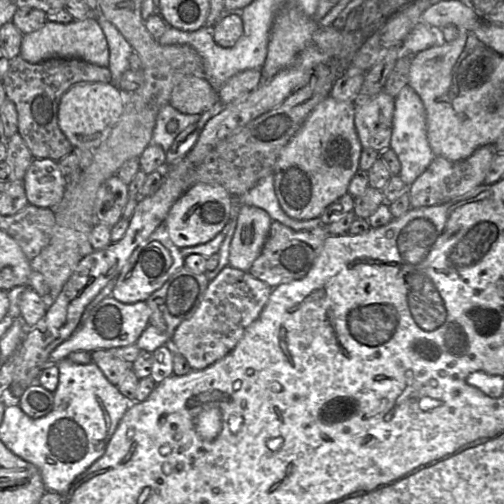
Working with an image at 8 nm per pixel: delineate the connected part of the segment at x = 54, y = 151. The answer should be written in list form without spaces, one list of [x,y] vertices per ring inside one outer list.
[[[20,55],[10,60],[2,83],[6,96],[16,107],[18,132],[34,158],[59,161],[73,152],[74,147],[58,124],[58,109],[62,95],[79,82],[111,82],[108,67],[98,66],[77,58],[53,58],[32,64]]]

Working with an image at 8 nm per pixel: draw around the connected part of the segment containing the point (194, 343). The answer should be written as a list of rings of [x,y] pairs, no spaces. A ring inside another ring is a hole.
[[[227,265],[209,281],[193,314],[175,329],[170,341],[174,352],[182,355],[192,370],[203,370],[221,360],[236,347],[246,328],[258,318],[272,289],[248,271]]]

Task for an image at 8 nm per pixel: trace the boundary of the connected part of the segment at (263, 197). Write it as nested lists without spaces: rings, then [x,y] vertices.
[[[274,175],[262,178],[252,189],[241,197],[235,197],[240,205],[255,206],[265,210],[272,220],[280,222],[296,231],[304,231],[322,225],[320,218],[296,220],[289,217],[281,208],[276,196]]]

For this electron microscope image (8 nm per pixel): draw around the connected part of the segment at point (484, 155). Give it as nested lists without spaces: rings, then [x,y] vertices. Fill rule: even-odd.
[[[489,144],[479,147],[464,160],[450,161],[443,157],[435,157],[427,169],[407,189],[411,208],[444,204],[483,185],[492,160],[497,154],[494,144]]]

